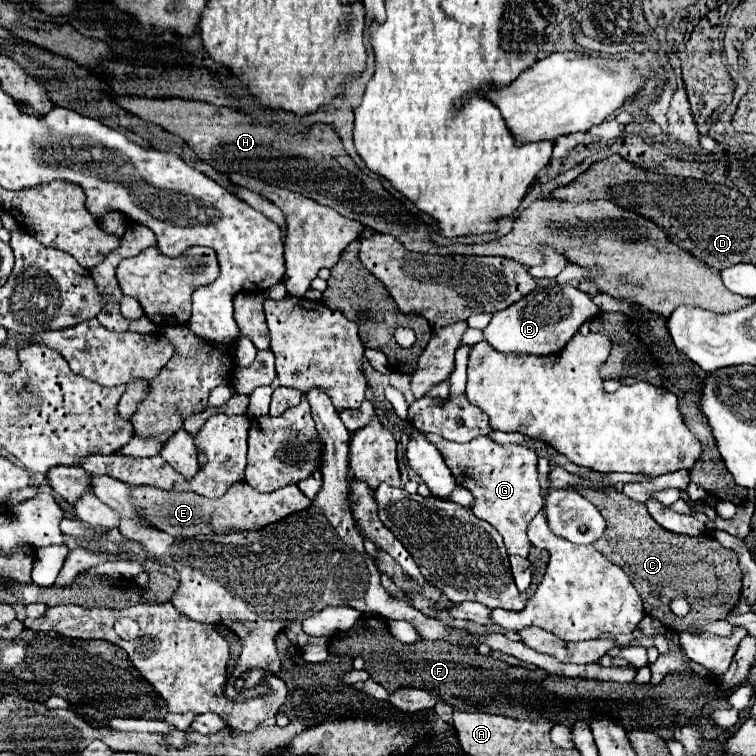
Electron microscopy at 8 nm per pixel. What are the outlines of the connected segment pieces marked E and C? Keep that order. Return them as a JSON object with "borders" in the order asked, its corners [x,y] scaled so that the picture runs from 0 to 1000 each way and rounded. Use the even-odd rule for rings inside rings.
{"borders":[[[[312,638],[296,656],[291,659],[270,659],[257,651],[217,651],[212,646],[190,643],[175,646],[175,656],[180,661],[180,672],[185,672],[185,683],[206,696],[233,706],[233,709],[259,709],[270,704],[299,704],[299,701],[344,701],[370,685],[378,685],[386,677],[407,672],[407,659],[394,648],[392,640],[381,640],[365,651],[347,653],[339,651],[328,638]]],[[[772,646],[772,651],[767,653],[775,661],[783,661],[788,672],[794,672],[794,680],[802,685],[804,693],[804,704],[799,704],[786,725],[796,735],[825,751],[825,757],[831,757],[857,815],[870,817],[886,836],[915,836],[921,823],[958,820],[966,812],[979,791],[981,775],[981,754],[976,749],[974,730],[952,722],[942,709],[934,706],[918,712],[884,704],[862,688],[849,664],[833,661],[817,648],[786,651],[780,646]],[[862,778],[870,778],[876,786],[862,786]],[[902,788],[910,794],[913,810],[907,815],[894,815],[886,807],[886,794]]]]}

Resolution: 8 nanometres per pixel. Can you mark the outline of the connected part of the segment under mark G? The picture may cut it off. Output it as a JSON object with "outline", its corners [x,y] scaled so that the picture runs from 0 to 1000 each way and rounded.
{"outline":[[[563,574],[563,579],[585,601],[590,616],[601,627],[603,640],[619,646],[630,656],[624,677],[632,685],[648,690],[664,706],[672,733],[698,735],[701,714],[696,709],[696,696],[709,680],[720,675],[720,656],[709,622],[712,601],[690,587],[661,590],[646,577],[632,577],[616,587],[587,582],[577,574]]]}

